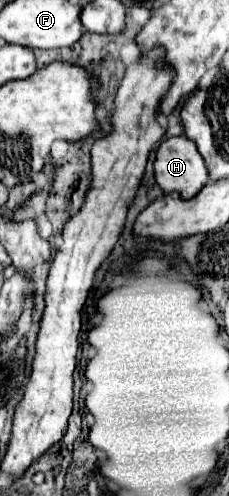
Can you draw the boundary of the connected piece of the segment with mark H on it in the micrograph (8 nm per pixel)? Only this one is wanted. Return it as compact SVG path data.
M188 137L164 139L156 151L154 177L164 193L178 191L182 197L194 197L208 183L208 169L194 141Z

